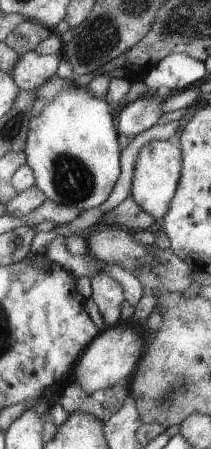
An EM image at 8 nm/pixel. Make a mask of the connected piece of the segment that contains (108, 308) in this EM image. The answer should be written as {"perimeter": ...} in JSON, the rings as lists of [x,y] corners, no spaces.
{"perimeter":[[[99,272],[90,280],[92,297],[99,307],[105,326],[121,323],[121,305],[125,300],[122,287],[103,272]]]}

